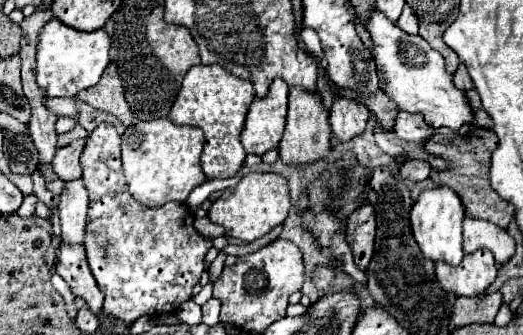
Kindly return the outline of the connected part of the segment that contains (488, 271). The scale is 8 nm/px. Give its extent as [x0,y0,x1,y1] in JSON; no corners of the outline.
[436,248,498,296]

